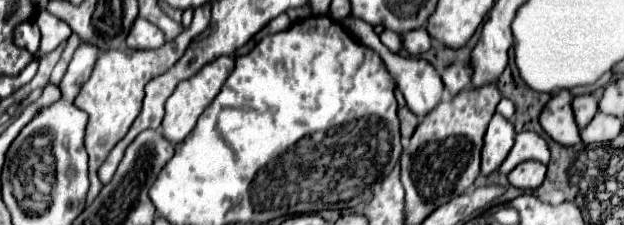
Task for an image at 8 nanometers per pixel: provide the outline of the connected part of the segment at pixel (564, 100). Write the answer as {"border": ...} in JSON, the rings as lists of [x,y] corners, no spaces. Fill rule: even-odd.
{"border":[[[558,90],[552,94],[540,112],[540,126],[562,146],[574,146],[580,142],[580,130],[572,114],[572,94],[568,90]]]}

